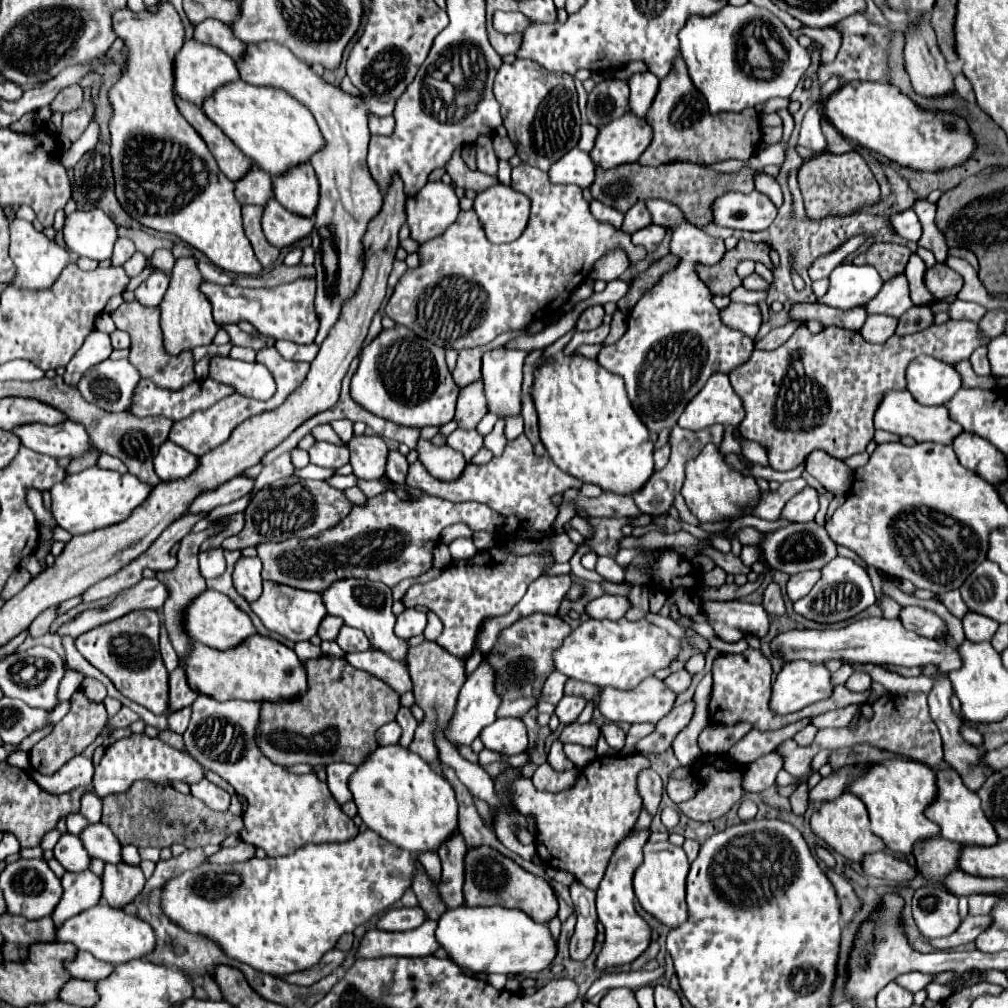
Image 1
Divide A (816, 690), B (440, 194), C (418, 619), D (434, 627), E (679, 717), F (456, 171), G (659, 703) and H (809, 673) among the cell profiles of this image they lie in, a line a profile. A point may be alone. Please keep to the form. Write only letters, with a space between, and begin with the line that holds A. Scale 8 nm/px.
A H
B
C
D
E
F
G

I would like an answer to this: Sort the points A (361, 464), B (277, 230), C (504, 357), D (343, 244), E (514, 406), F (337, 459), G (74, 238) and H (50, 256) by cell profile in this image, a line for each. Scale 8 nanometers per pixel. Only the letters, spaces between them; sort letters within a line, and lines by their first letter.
A
B
C E
D
F
G
H

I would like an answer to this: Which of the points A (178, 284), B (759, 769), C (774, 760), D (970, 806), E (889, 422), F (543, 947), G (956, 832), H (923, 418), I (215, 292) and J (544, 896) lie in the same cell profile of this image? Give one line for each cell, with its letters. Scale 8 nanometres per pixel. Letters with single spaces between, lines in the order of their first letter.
A
B C
D G
E H
F
I
J

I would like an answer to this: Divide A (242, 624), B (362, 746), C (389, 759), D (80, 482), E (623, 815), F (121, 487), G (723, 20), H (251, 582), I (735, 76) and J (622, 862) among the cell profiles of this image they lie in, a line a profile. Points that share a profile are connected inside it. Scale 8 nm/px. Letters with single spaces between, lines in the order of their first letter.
A
B
C
D F
E
G I
H
J

